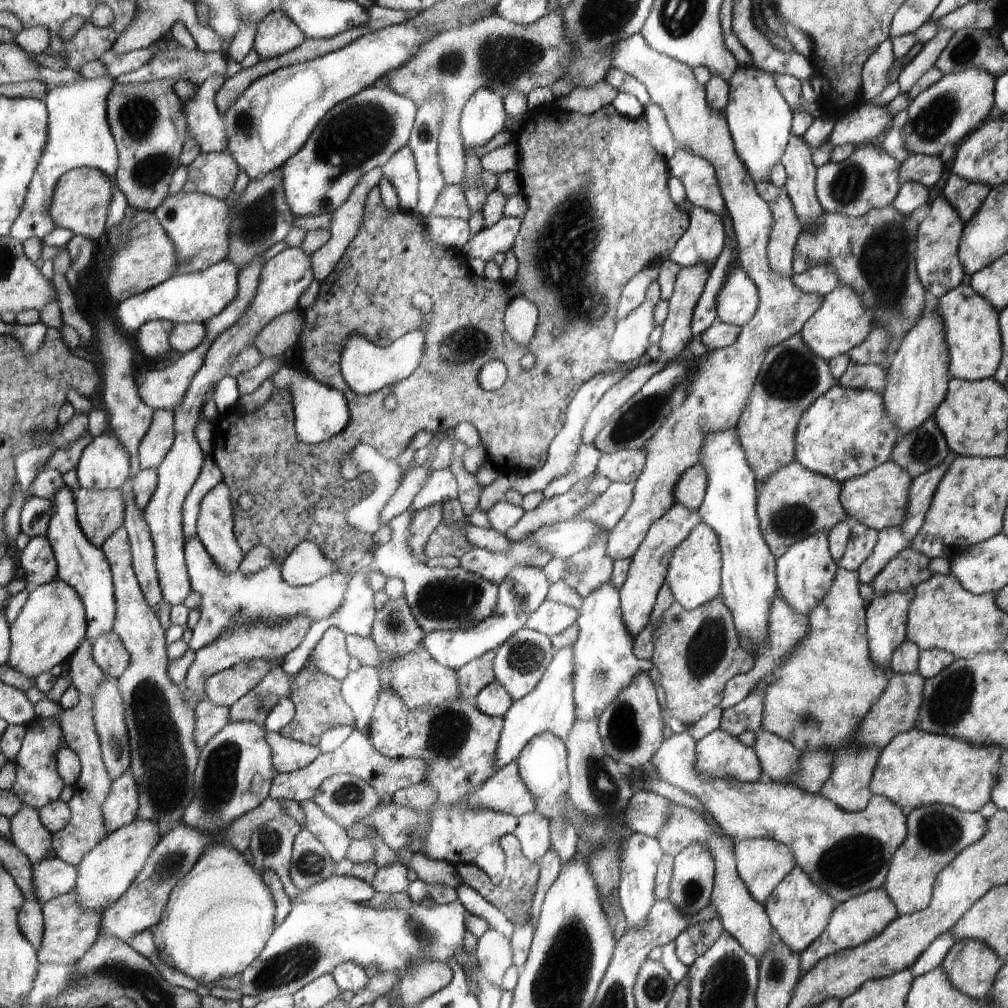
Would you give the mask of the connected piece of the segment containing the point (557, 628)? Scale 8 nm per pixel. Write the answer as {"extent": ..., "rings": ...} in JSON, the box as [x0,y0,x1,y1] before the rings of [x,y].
{"extent":[526,599,578,636],"rings":[[[547,599],[539,610],[531,615],[526,626],[534,631],[543,632],[546,636],[558,636],[578,618],[578,611],[572,605],[557,603]]]}

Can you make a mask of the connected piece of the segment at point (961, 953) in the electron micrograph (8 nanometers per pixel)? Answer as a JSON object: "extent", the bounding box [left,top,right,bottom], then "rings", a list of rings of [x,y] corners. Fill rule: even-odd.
{"extent":[941,940,1003,1001],"rings":[[[958,940],[944,957],[941,968],[958,992],[987,1001],[1003,961],[980,940]]]}

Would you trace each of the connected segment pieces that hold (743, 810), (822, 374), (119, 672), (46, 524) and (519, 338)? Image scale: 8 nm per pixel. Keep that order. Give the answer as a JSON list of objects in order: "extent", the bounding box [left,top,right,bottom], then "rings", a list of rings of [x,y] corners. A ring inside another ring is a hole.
[{"extent":[650,730,908,904],"rings":[[[685,730],[664,740],[650,763],[660,772],[660,779],[696,796],[734,843],[766,837],[788,845],[795,854],[796,865],[838,904],[886,882],[888,864],[908,836],[902,810],[888,797],[873,795],[863,811],[848,812],[819,792],[804,792],[794,783],[779,783],[768,777],[755,783],[741,783],[704,776],[696,770],[697,755],[698,744]]]},{"extent":[734,333,838,491],"rings":[[[800,333],[767,352],[762,370],[756,377],[750,402],[740,415],[738,426],[734,428],[747,455],[748,464],[755,473],[757,491],[760,490],[760,482],[772,476],[778,468],[795,462],[796,428],[800,416],[836,384],[838,379],[832,376],[828,361],[816,356]]]},{"extent":[94,631,132,679],"rings":[[[111,631],[94,642],[94,660],[98,661],[107,676],[119,679],[130,668],[132,654],[117,632]]]},{"extent":[22,497,54,536],"rings":[[[32,497],[27,500],[22,513],[23,531],[34,536],[49,536],[50,524],[54,516],[54,502],[42,497]]]},{"extent":[506,297,538,346],"rings":[[[516,297],[506,314],[508,332],[519,345],[528,346],[535,336],[538,319],[536,305],[527,298]]]}]

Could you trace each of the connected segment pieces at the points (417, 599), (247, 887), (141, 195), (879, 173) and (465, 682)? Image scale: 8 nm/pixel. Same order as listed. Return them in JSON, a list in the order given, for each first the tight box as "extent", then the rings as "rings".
[{"extent":[371,509,498,633],"rings":[[[408,509],[389,522],[392,538],[386,544],[377,545],[371,566],[385,576],[396,576],[404,582],[404,598],[419,629],[424,633],[431,633],[472,627],[475,624],[472,616],[474,604],[478,604],[478,612],[488,612],[492,615],[498,604],[498,585],[460,566],[453,569],[431,568],[418,560],[408,543],[412,536],[412,519],[412,510]]]},{"extent":[154,840,276,988],"rings":[[[224,840],[214,842],[214,846],[206,850],[202,860],[198,860],[198,864],[172,893],[171,903],[167,906],[167,912],[164,912],[164,920],[154,930],[156,946],[164,962],[210,988],[213,982],[223,978],[241,976],[259,958],[276,925],[275,909],[275,899],[263,880],[263,874],[256,872],[242,858],[242,852],[232,844],[226,844]]]},{"extent":[109,78,190,211],"rings":[[[166,78],[146,84],[120,84],[112,91],[109,118],[121,160],[117,180],[134,208],[151,211],[160,208],[170,198],[174,172],[182,166],[180,156],[190,134],[190,122],[186,104],[176,94],[176,82]]]},{"extent":[815,143,900,217],"rings":[[[878,143],[858,147],[846,161],[828,161],[816,171],[815,191],[826,213],[859,217],[876,208],[891,205],[899,191],[900,165]]]},{"extent":[457,651,496,699],"rings":[[[495,651],[487,652],[457,670],[462,699],[474,698],[485,686],[496,682],[493,672],[494,655]]]}]

